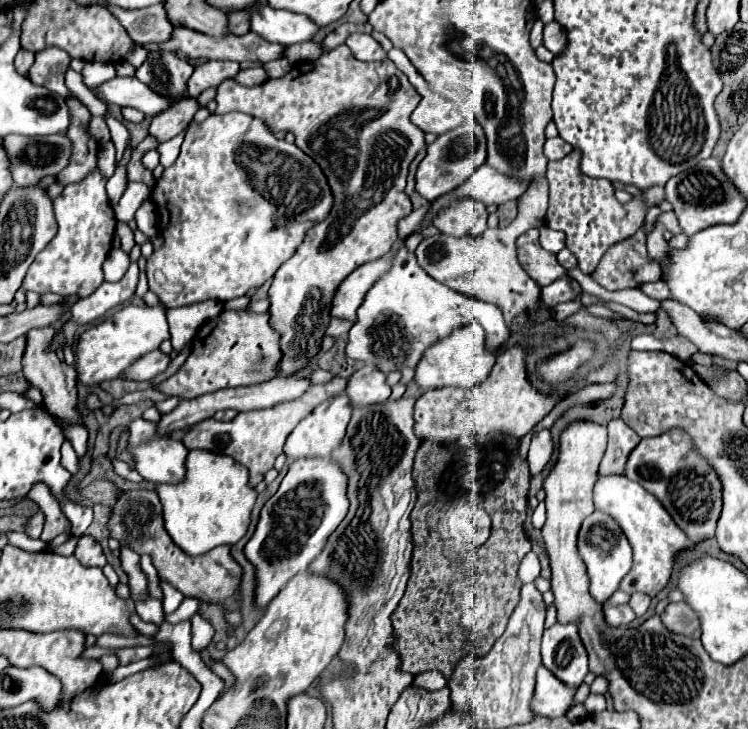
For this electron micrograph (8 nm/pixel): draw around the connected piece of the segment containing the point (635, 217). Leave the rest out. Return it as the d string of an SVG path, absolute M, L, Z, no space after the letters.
M573 149L567 157L559 159L559 161L549 161L547 165L547 181L549 181L549 211L547 211L547 225L551 229L561 229L567 235L567 249L577 257L579 261L579 269L583 273L593 273L601 255L617 241L623 241L627 237L631 237L639 225L645 219L645 209L649 205L657 205L659 201L663 201L663 187L651 187L647 191L643 191L641 197L635 197L631 203L619 203L615 199L615 191L613 185L607 179L591 179L591 177L583 177L583 173L579 173L579 159L581 153L577 149Z

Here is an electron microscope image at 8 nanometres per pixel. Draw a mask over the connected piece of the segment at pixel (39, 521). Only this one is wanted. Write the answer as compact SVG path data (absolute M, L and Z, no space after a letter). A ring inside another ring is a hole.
M41 511L37 512L29 519L29 523L27 523L27 527L25 527L25 533L27 533L29 537L33 537L33 539L39 539L43 531L44 522L44 514Z

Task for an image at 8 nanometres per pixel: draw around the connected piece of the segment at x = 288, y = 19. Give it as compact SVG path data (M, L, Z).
M259 7L251 11L251 31L271 43L293 45L311 41L319 31L319 25L301 13Z

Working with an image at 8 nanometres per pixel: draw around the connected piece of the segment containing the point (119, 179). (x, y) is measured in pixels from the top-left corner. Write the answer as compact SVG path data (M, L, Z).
M127 145L127 149L125 149L123 158L119 162L115 173L107 182L107 195L109 195L109 201L112 206L116 205L119 202L128 185L126 165L128 161L131 161L131 153L133 153L133 147L131 147L131 145Z

